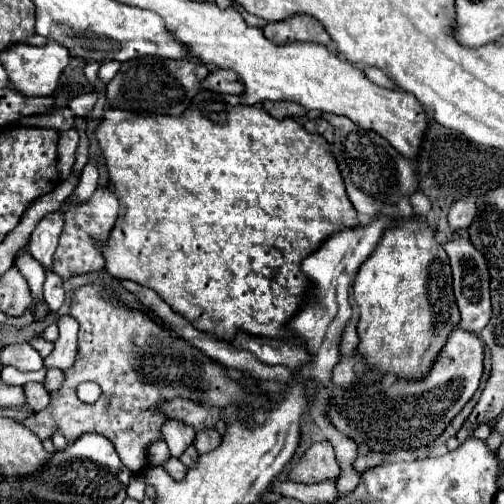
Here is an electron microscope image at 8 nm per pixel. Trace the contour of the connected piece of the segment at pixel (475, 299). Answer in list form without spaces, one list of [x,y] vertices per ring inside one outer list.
[[[455,235],[443,249],[449,255],[449,263],[453,269],[453,293],[457,299],[457,307],[461,311],[461,329],[479,333],[491,319],[491,299],[489,299],[489,269],[483,253],[473,245],[467,235]]]

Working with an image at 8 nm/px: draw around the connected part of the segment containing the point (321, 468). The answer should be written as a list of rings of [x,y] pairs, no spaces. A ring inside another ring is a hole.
[[[329,441],[313,443],[309,451],[301,457],[301,461],[289,473],[289,479],[295,483],[323,483],[323,481],[337,481],[341,475],[341,465],[335,457],[333,445]]]

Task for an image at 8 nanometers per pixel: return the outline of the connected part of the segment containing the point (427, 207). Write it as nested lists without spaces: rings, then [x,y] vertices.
[[[417,191],[413,197],[411,197],[411,205],[413,205],[413,211],[417,217],[425,217],[429,211],[431,211],[431,201],[421,193]]]

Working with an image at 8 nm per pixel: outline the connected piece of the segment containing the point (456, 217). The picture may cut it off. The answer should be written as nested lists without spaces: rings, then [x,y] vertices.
[[[473,195],[463,197],[449,211],[449,217],[447,217],[449,219],[449,227],[453,231],[467,229],[471,225],[471,221],[475,219],[475,213],[477,213],[477,197],[473,197]]]

